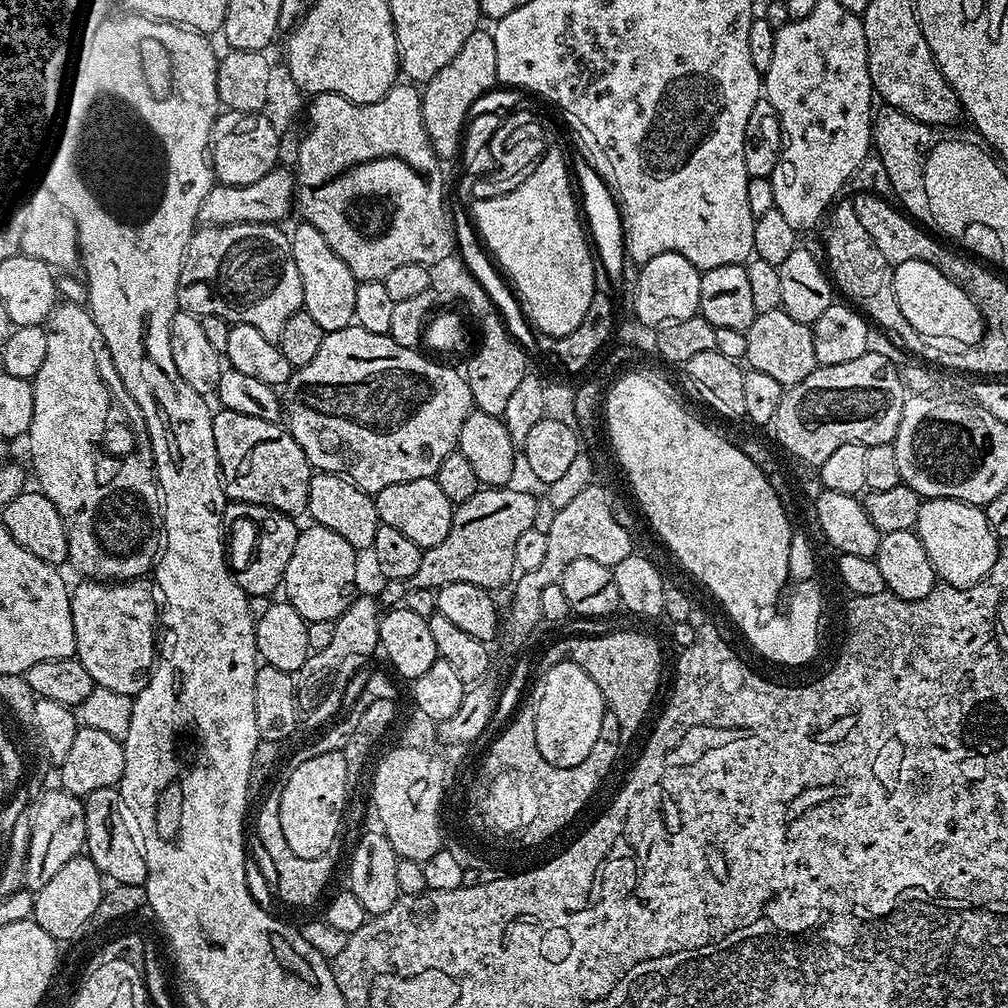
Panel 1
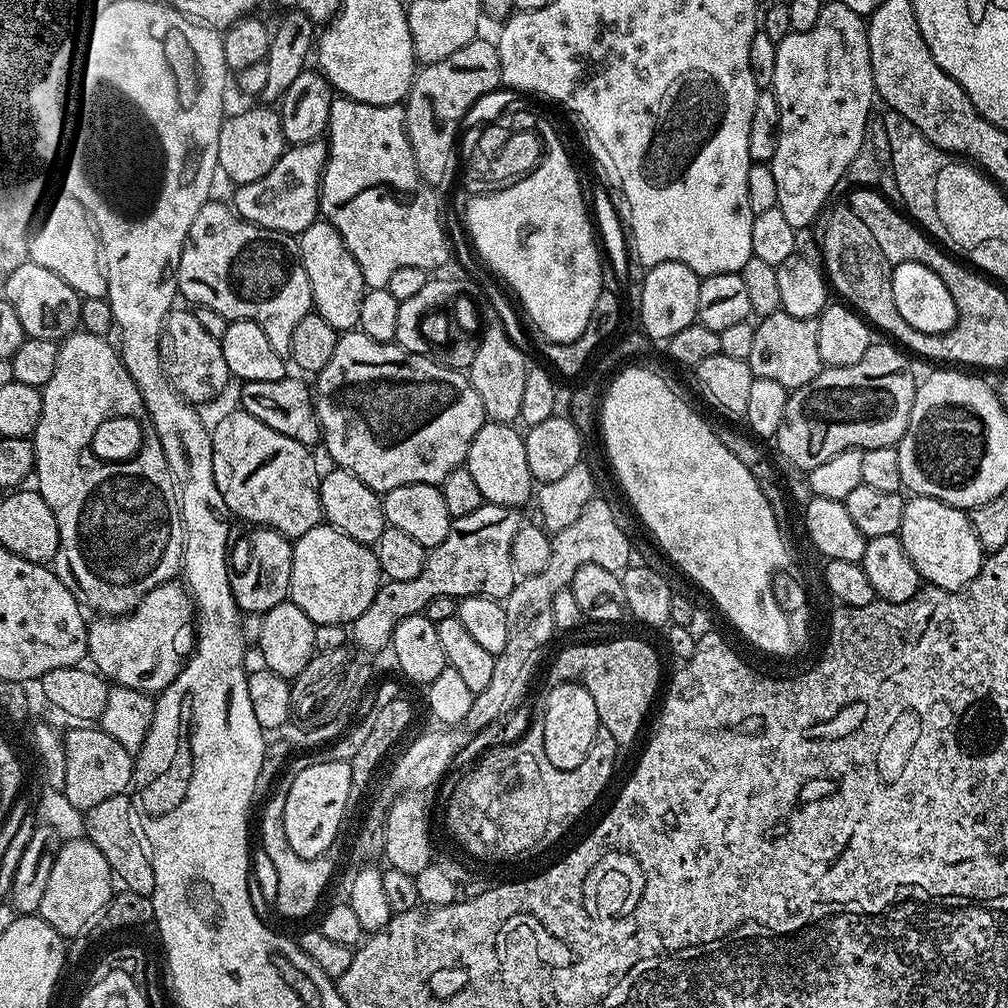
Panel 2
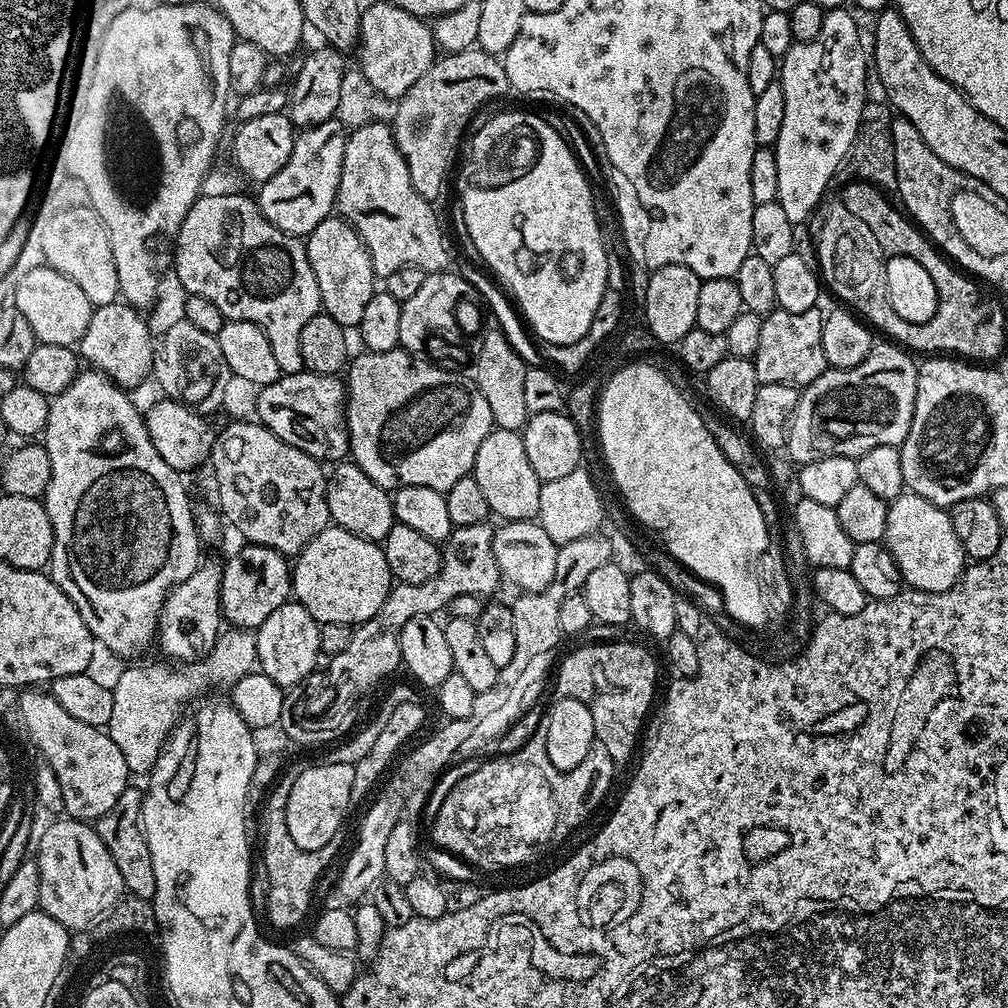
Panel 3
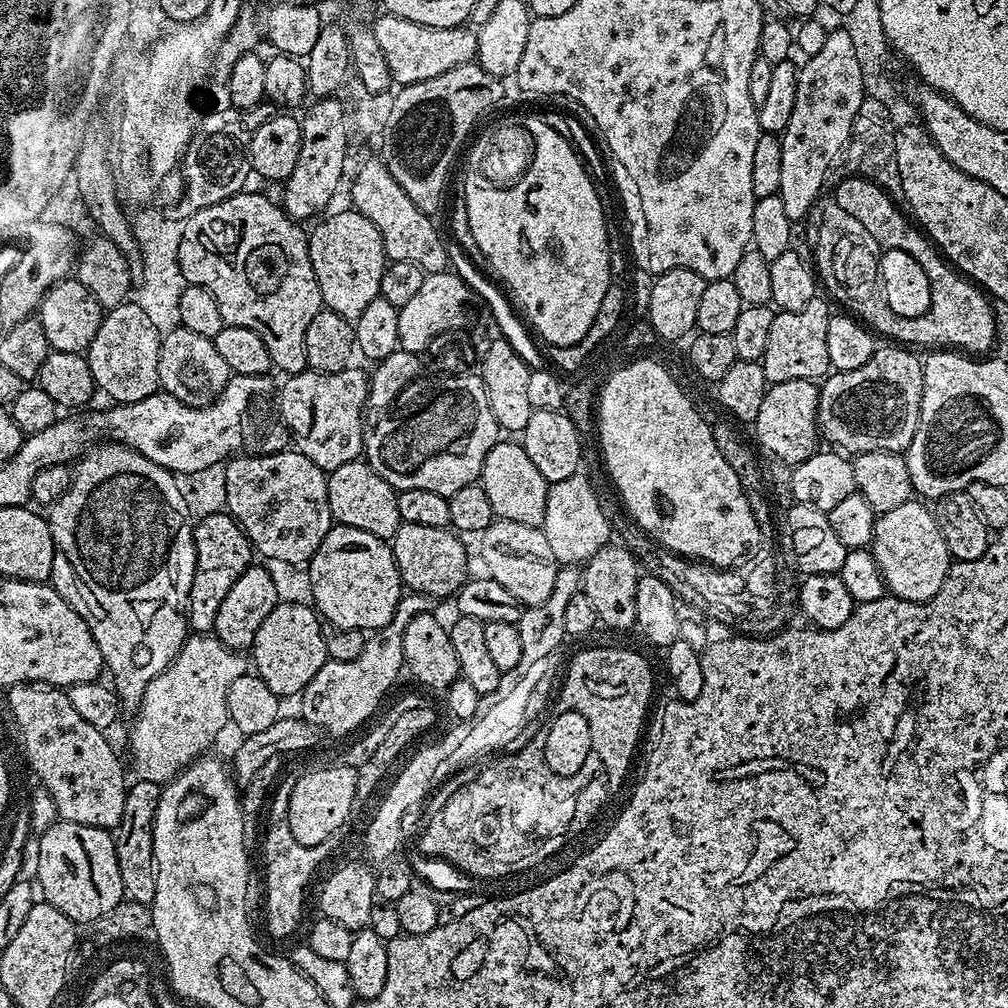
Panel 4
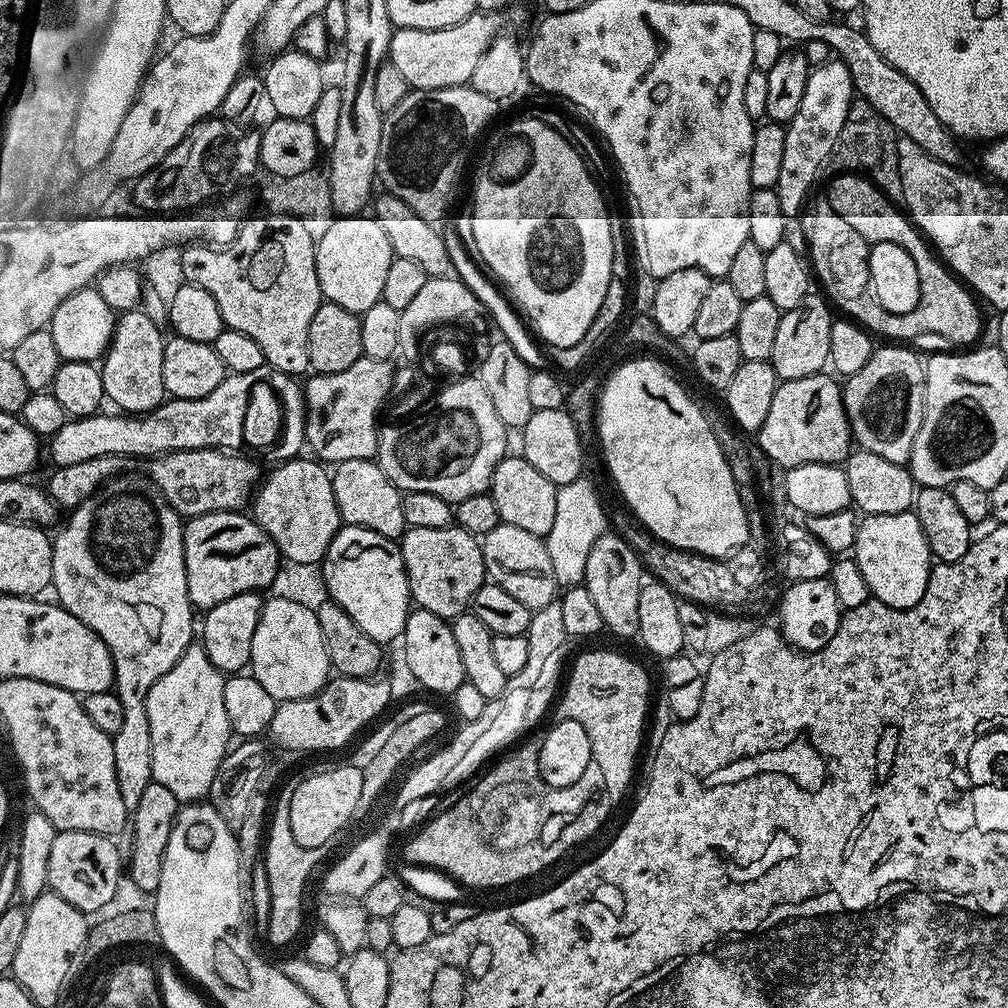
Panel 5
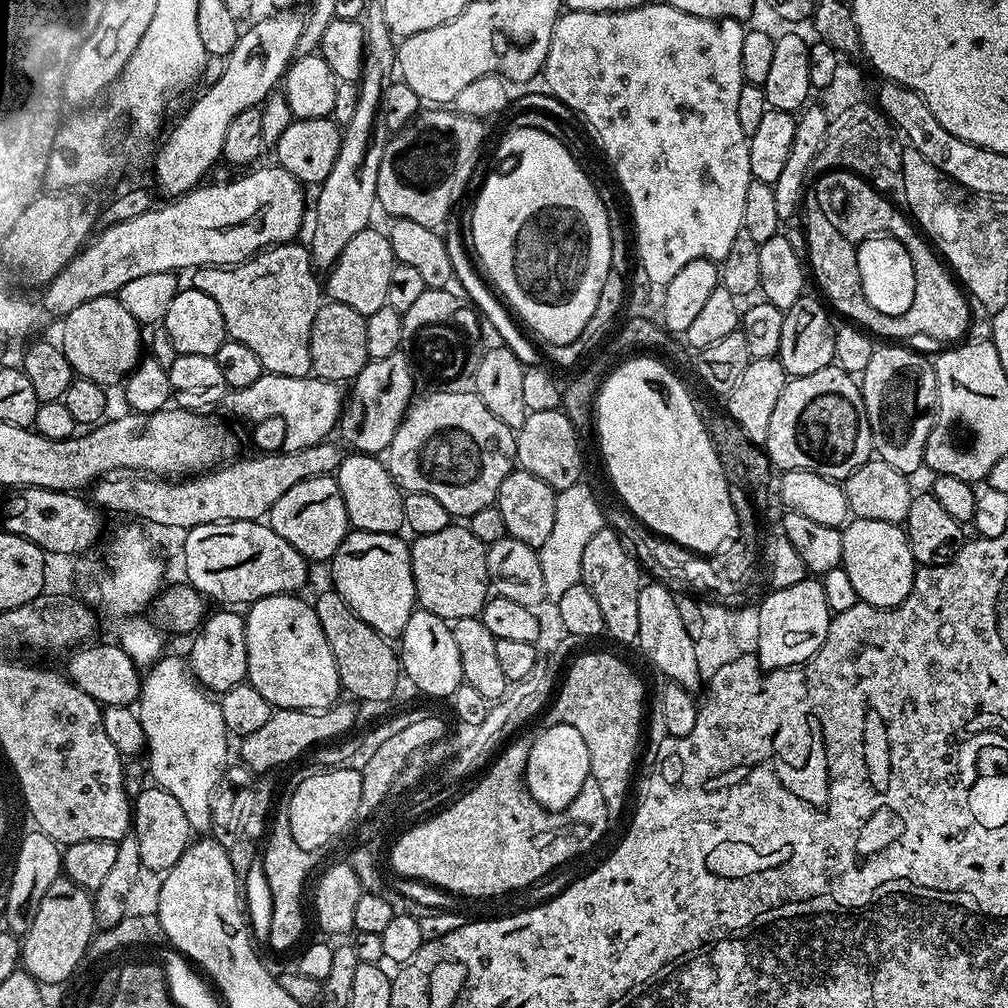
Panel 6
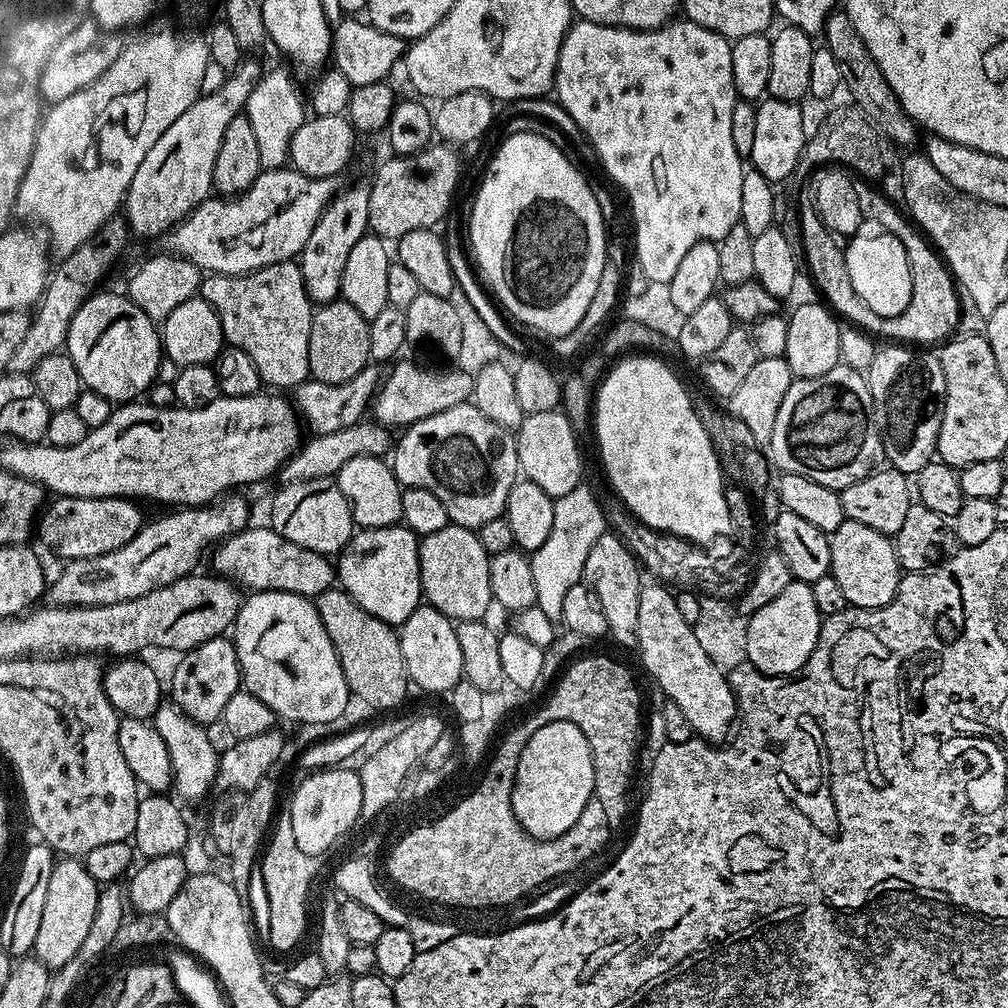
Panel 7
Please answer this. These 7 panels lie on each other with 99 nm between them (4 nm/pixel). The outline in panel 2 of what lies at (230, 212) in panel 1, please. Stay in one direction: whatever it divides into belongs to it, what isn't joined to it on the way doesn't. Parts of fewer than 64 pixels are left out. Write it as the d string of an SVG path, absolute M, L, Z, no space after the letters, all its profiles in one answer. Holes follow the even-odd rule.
M323 139L291 145L278 158L270 174L235 189L230 199L231 207L237 216L259 228L285 234L302 233L320 216L320 180L324 177L327 161L328 145Z

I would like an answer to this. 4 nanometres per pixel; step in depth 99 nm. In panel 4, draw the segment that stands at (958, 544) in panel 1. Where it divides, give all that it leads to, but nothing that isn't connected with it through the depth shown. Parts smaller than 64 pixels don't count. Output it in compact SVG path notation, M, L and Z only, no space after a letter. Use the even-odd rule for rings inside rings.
M913 498L894 510L879 513L870 545L885 589L897 601L910 604L927 604L930 598L934 598L938 590L944 588L946 574L954 563L933 509L924 504L927 503Z

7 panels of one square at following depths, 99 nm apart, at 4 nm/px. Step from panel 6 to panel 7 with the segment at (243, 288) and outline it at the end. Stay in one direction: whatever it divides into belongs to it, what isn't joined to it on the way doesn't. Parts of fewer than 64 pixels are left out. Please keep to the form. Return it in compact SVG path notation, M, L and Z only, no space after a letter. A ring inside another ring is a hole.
M299 263L271 264L257 268L254 272L246 272L243 276L208 274L201 279L198 295L218 314L225 341L231 347L246 350L246 354L250 354L250 362L258 366L258 374L265 385L273 384L276 387L273 389L276 390L295 390L299 384L309 379L308 347L314 305L306 294Z

